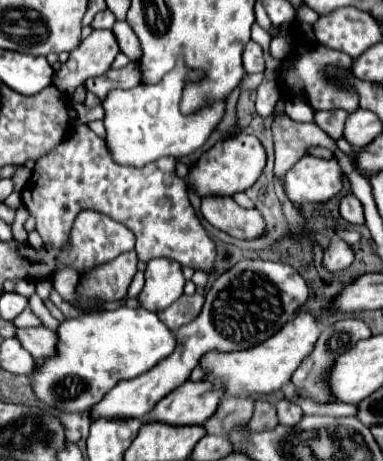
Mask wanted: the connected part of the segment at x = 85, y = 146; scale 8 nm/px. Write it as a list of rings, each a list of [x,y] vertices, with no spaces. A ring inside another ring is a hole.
[[[75,125],[51,153],[43,155],[31,179],[21,191],[29,213],[37,219],[37,231],[45,243],[61,247],[81,211],[97,211],[127,225],[137,237],[137,257],[151,261],[157,257],[179,261],[193,269],[213,271],[215,243],[205,235],[189,197],[187,183],[175,175],[175,159],[163,157],[145,167],[115,165],[107,157],[107,145],[87,125]]]

